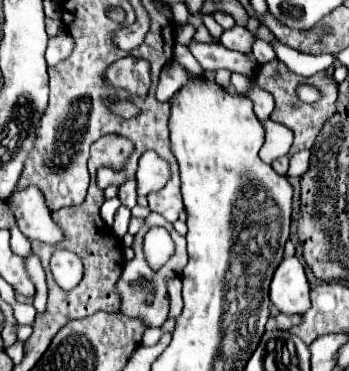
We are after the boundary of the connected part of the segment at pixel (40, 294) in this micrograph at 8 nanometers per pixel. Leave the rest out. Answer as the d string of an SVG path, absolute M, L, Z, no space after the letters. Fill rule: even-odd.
M31 253L29 257L25 257L25 265L27 265L25 267L27 269L27 275L30 276L35 285L35 301L33 301L33 307L37 309L37 313L43 313L46 310L48 297L44 269L39 257L35 253Z

